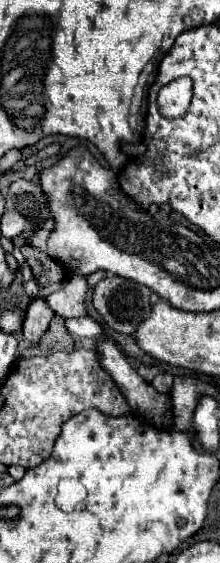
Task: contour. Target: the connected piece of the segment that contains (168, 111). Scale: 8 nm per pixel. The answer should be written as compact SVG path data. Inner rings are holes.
M174 80L161 88L159 92L159 112L165 118L177 118L187 111L192 99L192 82Z

